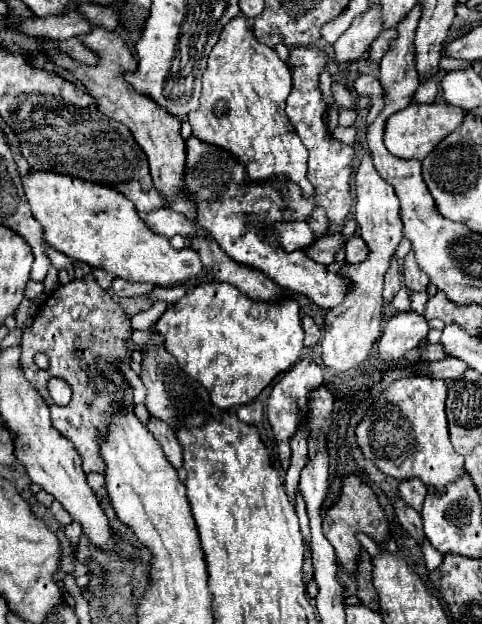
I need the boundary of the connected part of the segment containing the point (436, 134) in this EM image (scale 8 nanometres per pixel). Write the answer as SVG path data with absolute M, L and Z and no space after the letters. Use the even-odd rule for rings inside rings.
M414 102L408 108L392 114L386 120L384 144L398 158L424 160L450 132L454 132L462 124L464 116L466 116L464 108L458 108L458 106L452 106L446 102L430 102L430 104Z

